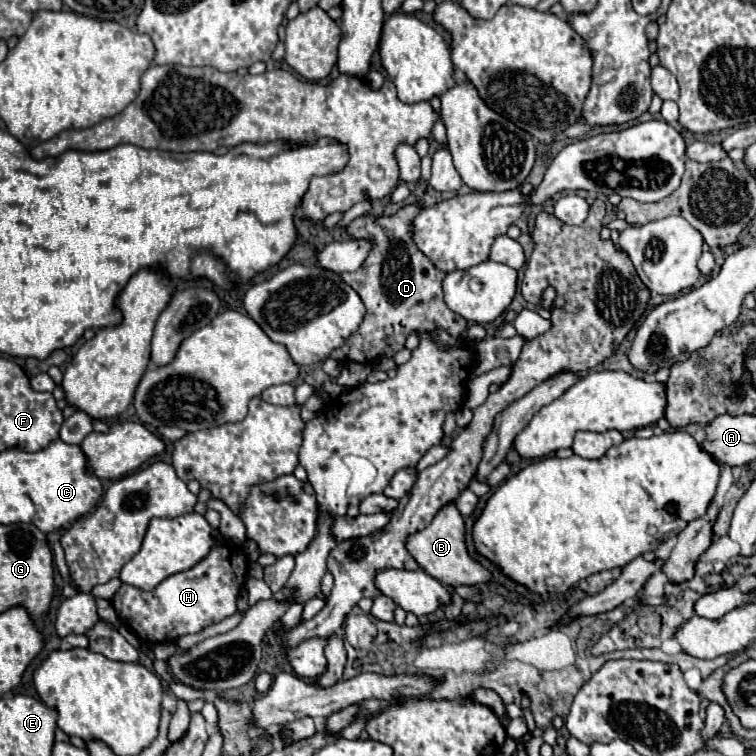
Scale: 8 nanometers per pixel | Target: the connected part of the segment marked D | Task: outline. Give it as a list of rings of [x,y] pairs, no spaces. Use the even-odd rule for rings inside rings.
[[[405,206],[393,216],[361,216],[349,224],[349,234],[369,234],[375,242],[373,252],[367,256],[361,270],[345,272],[343,280],[361,296],[367,306],[367,316],[361,328],[345,340],[343,346],[331,352],[335,360],[373,362],[377,356],[393,358],[405,346],[405,338],[417,330],[445,330],[449,336],[459,338],[467,330],[467,320],[447,308],[443,300],[441,282],[447,276],[437,270],[429,258],[411,240],[411,218],[419,212],[419,206]]]

